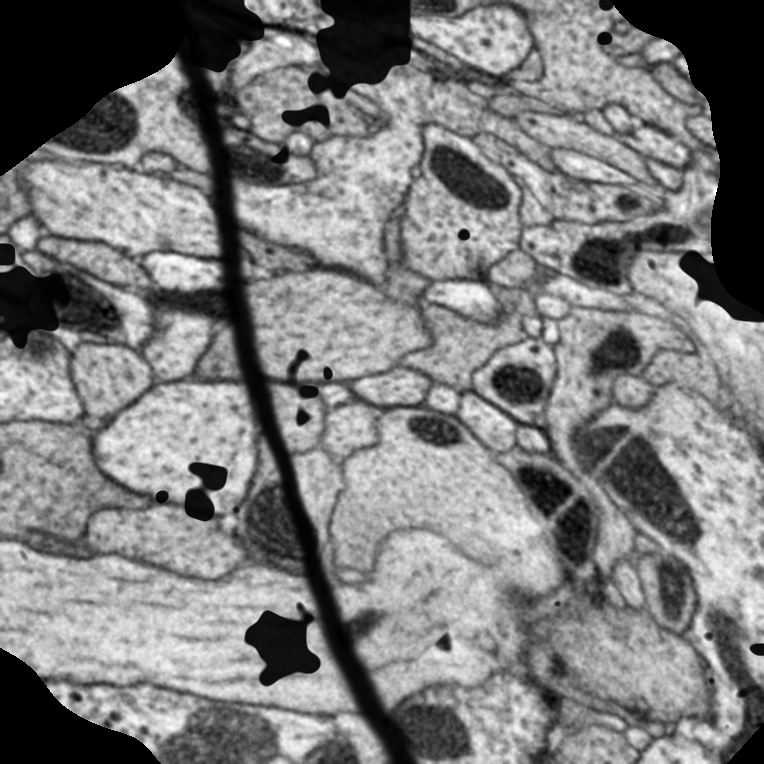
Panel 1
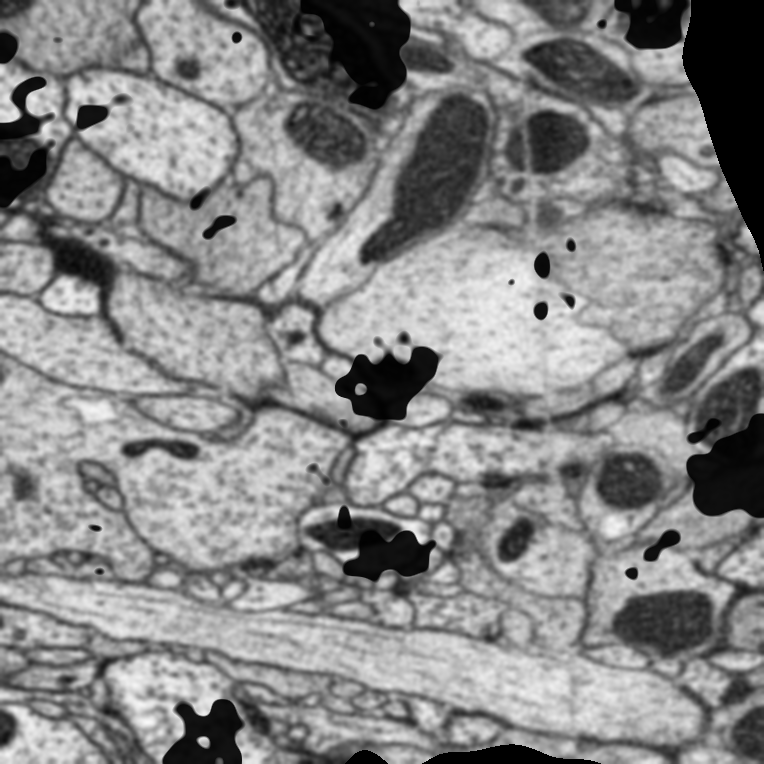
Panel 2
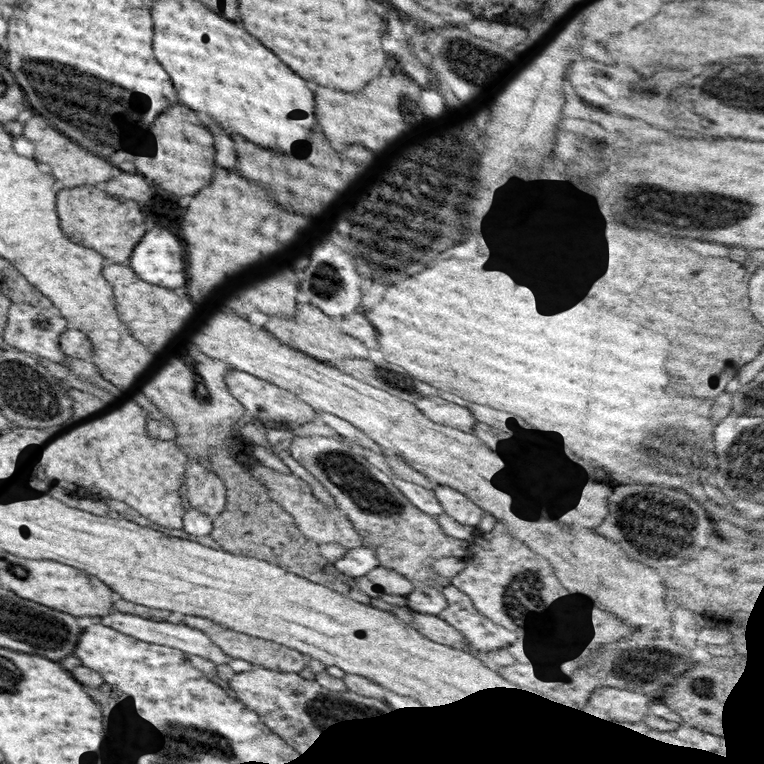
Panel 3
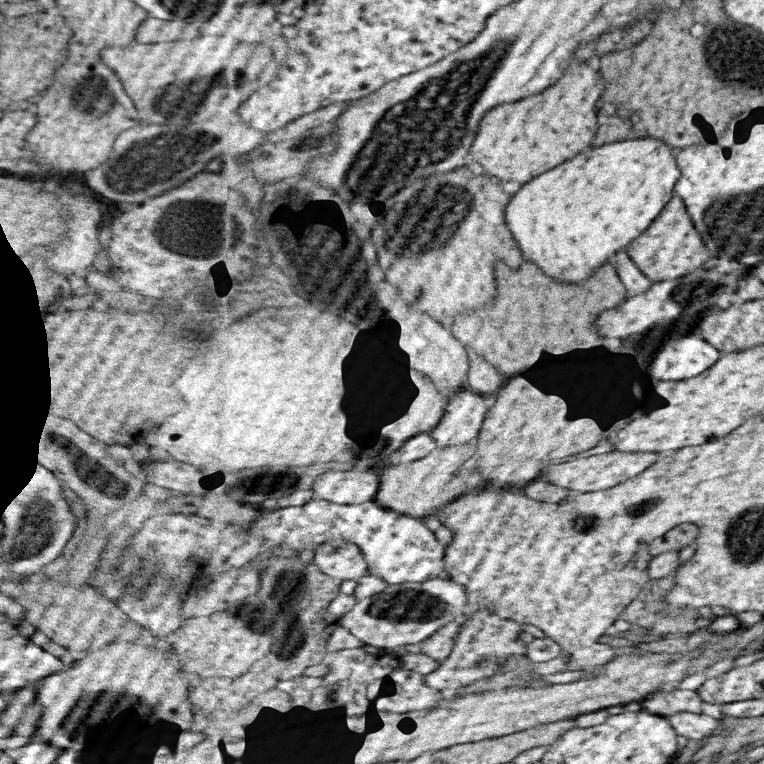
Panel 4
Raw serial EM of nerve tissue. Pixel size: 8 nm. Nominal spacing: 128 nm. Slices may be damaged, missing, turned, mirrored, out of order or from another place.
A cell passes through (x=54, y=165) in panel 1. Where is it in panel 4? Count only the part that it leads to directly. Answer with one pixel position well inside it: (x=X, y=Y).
(x=676, y=414)

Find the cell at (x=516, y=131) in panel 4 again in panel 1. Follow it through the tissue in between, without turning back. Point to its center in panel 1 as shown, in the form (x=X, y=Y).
(x=171, y=536)

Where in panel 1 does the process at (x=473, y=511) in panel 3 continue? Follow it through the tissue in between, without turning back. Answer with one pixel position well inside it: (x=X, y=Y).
(x=517, y=377)

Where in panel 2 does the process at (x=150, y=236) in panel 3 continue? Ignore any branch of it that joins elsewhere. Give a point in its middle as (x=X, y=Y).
(x=68, y=294)

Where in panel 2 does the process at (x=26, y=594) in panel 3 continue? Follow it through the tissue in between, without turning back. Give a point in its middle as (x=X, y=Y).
(x=7, y=627)

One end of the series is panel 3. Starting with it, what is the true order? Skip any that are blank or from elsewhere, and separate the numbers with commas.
3, 2, 4, 1

